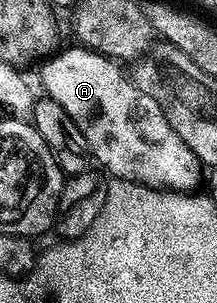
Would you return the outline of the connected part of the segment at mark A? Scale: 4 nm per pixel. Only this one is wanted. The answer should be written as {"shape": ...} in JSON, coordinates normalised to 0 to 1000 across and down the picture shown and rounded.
{"shape":[[[378,145],[341,149],[313,165],[290,158],[235,178],[184,215],[203,218],[180,231],[180,257],[198,267],[194,307],[281,343],[382,439],[415,518],[438,518],[512,571],[516,591],[627,601],[654,614],[696,614],[710,627],[894,630],[912,617],[899,611],[917,601],[926,564],[917,521],[779,422],[779,396],[760,396],[724,330],[705,330],[705,317],[668,307],[590,248],[585,261],[516,195]]]}

